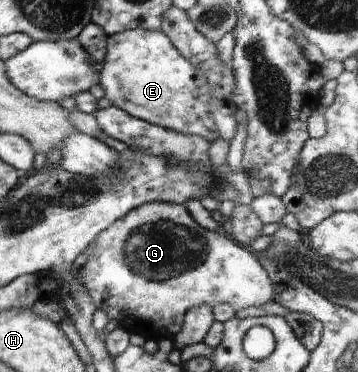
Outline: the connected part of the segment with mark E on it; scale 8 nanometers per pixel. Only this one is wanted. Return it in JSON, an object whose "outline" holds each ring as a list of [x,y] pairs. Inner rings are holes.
{"outline":[[[126,29],[107,37],[99,84],[114,106],[140,120],[213,141],[221,136],[211,119],[207,74],[190,64],[160,30]]]}

